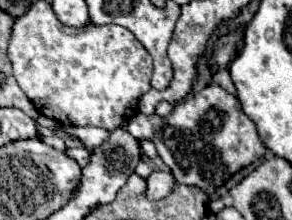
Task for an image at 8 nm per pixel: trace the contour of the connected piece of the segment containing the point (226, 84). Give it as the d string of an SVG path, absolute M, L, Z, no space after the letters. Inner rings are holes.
M217 71L213 75L213 83L217 83L219 87L223 87L231 95L237 95L237 89L235 89L235 85L233 85L233 81L231 81L231 77L229 77L227 71Z

